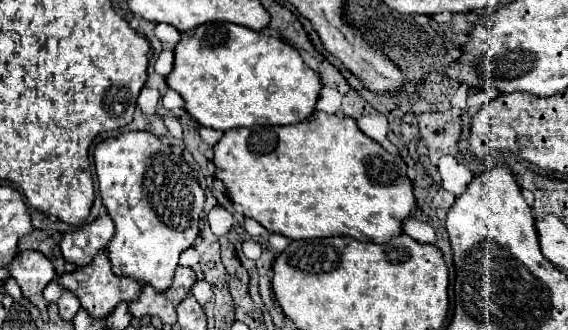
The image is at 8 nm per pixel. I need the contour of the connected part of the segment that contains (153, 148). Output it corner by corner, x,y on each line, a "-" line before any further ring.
137,130
101,140
95,146
95,170
103,204
115,222
115,234
107,246
113,272
151,284
157,292
167,290
179,264
179,254
195,242
199,216
203,214
205,192
193,176
193,168
179,154
173,154
171,146
163,144
155,134

